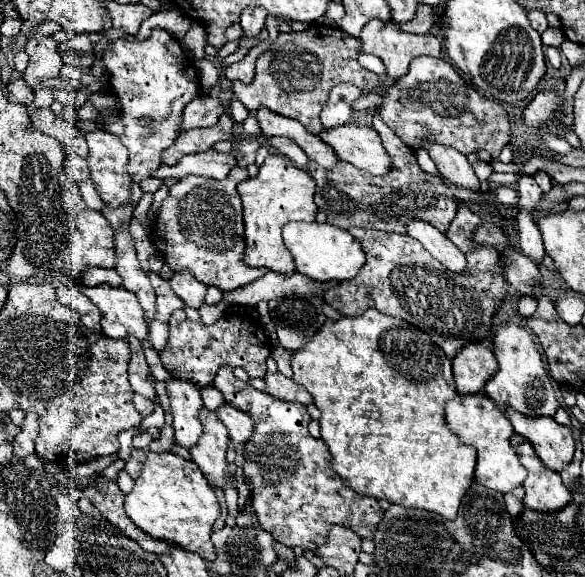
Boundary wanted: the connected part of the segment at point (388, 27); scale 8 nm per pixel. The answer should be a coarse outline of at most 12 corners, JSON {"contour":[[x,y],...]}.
{"contour":[[371,19],[361,51],[377,55],[399,79],[417,55],[439,57],[441,41]]}

